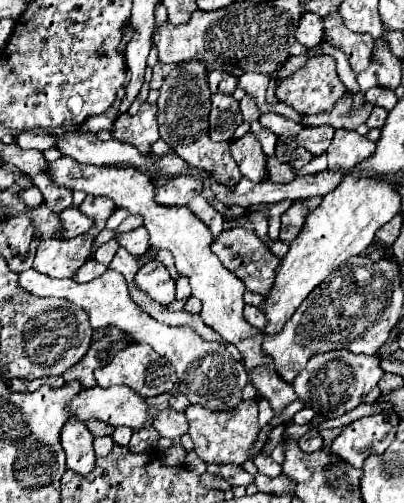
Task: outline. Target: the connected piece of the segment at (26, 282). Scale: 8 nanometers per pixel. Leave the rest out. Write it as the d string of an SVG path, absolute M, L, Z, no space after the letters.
M34 269L18 273L18 285L36 297L64 297L70 303L82 307L94 329L98 327L118 327L130 335L136 343L150 345L158 355L166 357L180 379L180 391L190 403L198 403L210 411L232 411L242 401L242 389L248 383L248 375L240 361L236 361L222 343L208 343L190 327L168 327L144 313L130 297L128 283L122 273L106 271L102 277L90 283L76 283L72 279L52 279Z

